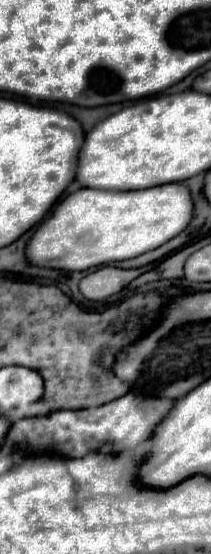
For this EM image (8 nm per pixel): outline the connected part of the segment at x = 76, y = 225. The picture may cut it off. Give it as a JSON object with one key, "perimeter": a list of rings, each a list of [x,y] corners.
{"perimeter":[[[167,183],[143,191],[79,189],[67,195],[57,209],[35,229],[25,257],[35,267],[87,271],[101,263],[115,263],[161,247],[179,235],[191,221],[191,197],[183,185]]]}

